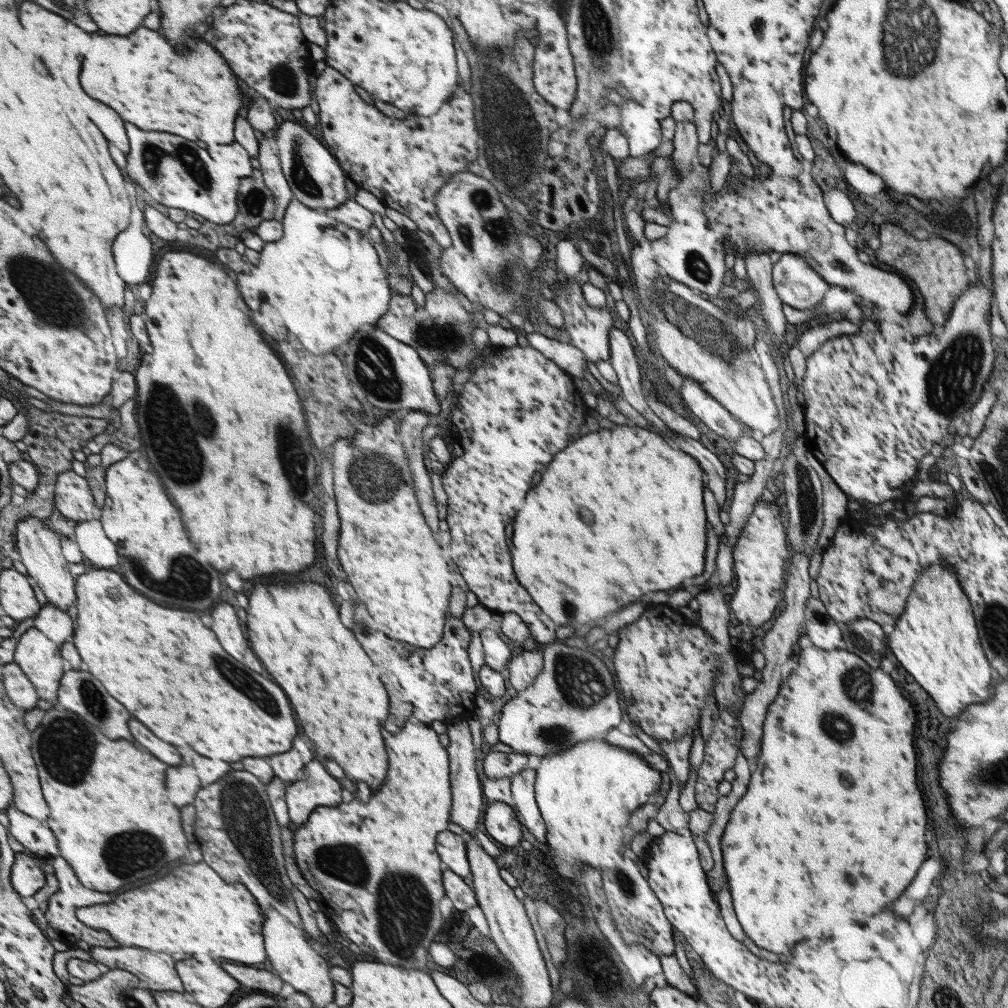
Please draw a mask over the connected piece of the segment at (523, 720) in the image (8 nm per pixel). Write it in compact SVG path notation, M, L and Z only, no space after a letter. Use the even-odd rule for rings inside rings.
M555 641L546 643L542 654L544 666L533 685L526 690L518 690L516 697L512 697L499 713L497 726L500 742L508 744L513 752L547 757L591 738L602 739L608 734L608 730L616 728L622 722L622 708L618 702L620 698L616 692L614 676L590 649L582 650L567 641Z

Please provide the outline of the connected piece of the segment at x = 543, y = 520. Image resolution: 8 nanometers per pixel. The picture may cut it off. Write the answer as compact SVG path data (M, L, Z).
M633 424L598 430L572 442L572 446L556 454L540 484L528 492L524 510L514 520L512 560L518 582L557 626L571 626L579 633L586 624L618 612L648 592L672 592L686 578L700 576L706 568L702 469L694 455L670 448L658 432Z

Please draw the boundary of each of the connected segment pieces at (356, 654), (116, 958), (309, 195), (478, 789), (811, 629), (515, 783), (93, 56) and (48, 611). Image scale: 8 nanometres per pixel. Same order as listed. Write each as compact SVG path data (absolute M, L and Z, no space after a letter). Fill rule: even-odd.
M318 582L260 584L252 594L248 626L254 650L280 686L288 690L306 734L328 754L328 758L338 760L350 778L366 782L372 790L378 788L388 772L388 756L380 730L388 716L388 694L380 682L378 668L358 644L356 634L344 626L340 606L332 592Z
M95 946L90 954L102 967L130 970L150 984L153 991L178 990L186 992L180 974L176 974L176 960L170 954L160 954L146 948L106 948Z
M288 121L275 135L282 164L296 198L312 208L338 208L350 199L348 176L340 159L324 147L306 126Z
M466 717L447 724L447 734L450 739L448 754L451 754L451 782L452 788L452 823L458 824L465 831L465 835L473 834L478 826L484 808L483 786L476 771L476 748L472 743L472 734Z
M812 596L808 599L804 616L806 635L810 637L814 646L823 647L824 650L845 648L846 644L838 623L828 615L820 599Z
M529 767L511 777L511 793L515 802L515 811L520 812L524 826L537 840L546 844L547 828L542 819L535 799L536 770Z
M141 26L132 36L96 36L94 48L84 64L84 88L94 98L120 110L124 120L134 122L144 130L172 132L199 142L206 140L208 144L203 142L205 145L234 144L237 141L236 120L244 108L244 96L234 72L223 53L206 42L200 42L198 50L182 54L158 29Z
M46 604L35 619L35 626L45 632L61 647L76 634L76 622L67 611L60 610L54 604Z

